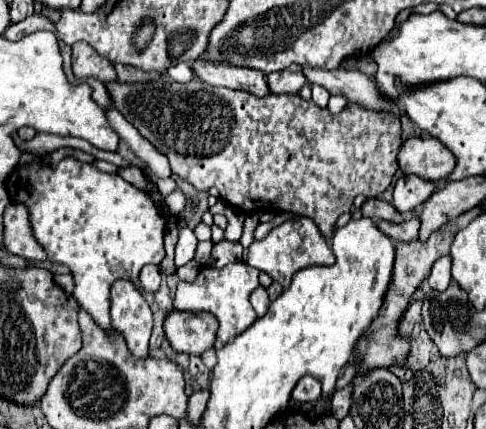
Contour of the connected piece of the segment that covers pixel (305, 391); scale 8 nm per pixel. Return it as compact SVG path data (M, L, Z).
M303 376L297 382L297 386L293 388L293 394L291 396L295 400L299 400L299 402L315 402L319 398L319 394L321 394L319 388L321 388L321 384L315 382L313 376Z

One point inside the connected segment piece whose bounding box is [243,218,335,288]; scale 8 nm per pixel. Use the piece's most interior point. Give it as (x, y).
(283, 251)

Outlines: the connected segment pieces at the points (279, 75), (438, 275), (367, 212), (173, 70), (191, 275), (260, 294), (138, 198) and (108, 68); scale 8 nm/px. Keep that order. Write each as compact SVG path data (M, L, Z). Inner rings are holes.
M289 66L287 70L269 74L267 82L273 94L299 94L299 90L307 84L307 78L303 76L301 66Z
M441 256L439 260L435 260L427 282L433 290L447 290L447 286L451 284L451 256Z
M369 198L361 206L361 216L373 218L373 220L389 220L389 222L403 222L403 216L385 200L381 198Z
M181 62L181 64L173 64L173 66L167 70L167 74L169 74L175 82L189 82L189 80L195 78L193 68L191 68L189 64L185 64L185 62Z
M191 260L189 264L185 264L185 266L177 268L177 274L179 274L179 278L181 278L181 280L195 280L197 272L199 272L199 264L197 264L195 260Z
M263 286L255 288L255 290L253 290L253 294L251 294L251 306L255 308L255 312L257 312L257 316L259 316L259 318L261 318L261 316L265 316L265 312L267 312L269 304L271 304L271 300L269 300L269 296L267 296L267 290L265 290Z
M63 158L55 166L39 164L19 165L6 180L5 187L11 201L27 204L31 212L31 226L37 242L45 248L51 262L69 266L75 278L73 296L83 310L89 310L105 330L111 328L109 322L109 290L111 284L119 278L139 278L139 272L145 264L159 264L165 258L163 238L167 220L161 216L159 206L149 198L147 192L135 188L119 174L107 174L97 170L93 164Z
M83 42L73 46L73 74L79 80L97 78L105 84L117 80L117 72L113 68L113 64L107 58L97 56L97 52L91 50L89 46L85 46Z

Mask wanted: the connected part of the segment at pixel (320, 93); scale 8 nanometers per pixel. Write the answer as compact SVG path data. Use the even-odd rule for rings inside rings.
M313 84L311 86L311 90L313 90L313 102L317 104L317 106L321 106L321 108L325 108L327 106L327 100L329 100L329 92L323 88L323 86L319 86L319 84Z

